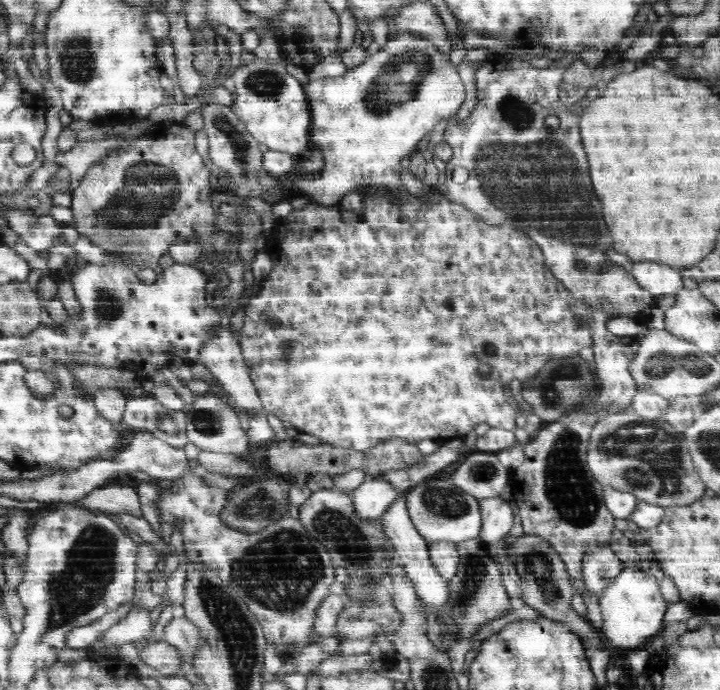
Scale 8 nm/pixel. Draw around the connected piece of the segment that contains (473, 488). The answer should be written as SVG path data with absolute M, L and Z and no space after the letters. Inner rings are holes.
M470 452L468 458L463 458L463 462L452 475L454 485L462 491L468 492L468 495L476 499L488 499L498 497L504 487L512 482L510 471L502 465L502 462L494 454L482 454L482 452Z

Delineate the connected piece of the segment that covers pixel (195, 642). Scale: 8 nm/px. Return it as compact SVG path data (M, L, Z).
M180 613L176 614L163 630L161 640L175 646L182 655L181 662L191 662L193 652L204 643L201 637L201 630L198 626L190 623L186 617Z

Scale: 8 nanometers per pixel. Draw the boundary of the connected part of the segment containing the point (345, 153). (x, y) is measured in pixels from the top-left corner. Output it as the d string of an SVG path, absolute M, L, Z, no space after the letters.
M401 32L389 40L387 45L366 58L366 61L357 68L348 69L348 72L340 78L326 78L320 80L309 81L306 85L307 99L309 100L310 114L311 114L311 126L310 126L310 147L309 150L315 149L322 152L322 158L324 160L324 167L322 168L322 174L318 180L314 180L310 186L310 190L306 188L304 195L306 195L310 202L317 203L318 205L342 205L346 194L351 192L357 192L362 188L370 188L374 184L382 184L382 188L389 188L390 192L400 192L402 188L402 168L400 168L400 162L410 157L410 154L416 150L416 146L426 134L430 134L436 124L442 120L442 118L449 118L454 116L462 106L464 99L466 98L466 92L464 91L464 85L460 80L459 73L456 72L456 68L446 60L444 54L436 52L434 43L426 38L420 36L420 34L414 34L410 32Z

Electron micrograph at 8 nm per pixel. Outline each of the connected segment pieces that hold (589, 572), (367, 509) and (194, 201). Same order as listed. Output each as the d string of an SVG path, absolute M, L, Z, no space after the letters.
M609 546L589 551L582 561L582 579L588 591L601 593L622 569L624 563L620 561Z
M369 477L350 494L358 519L372 521L381 519L395 498L402 495L392 484Z
M174 124L165 134L156 128L154 131L146 132L135 144L120 151L116 156L102 157L87 170L78 188L72 193L70 205L73 214L72 224L80 235L94 243L94 246L110 252L110 255L132 258L134 260L132 263L138 268L154 269L169 246L194 238L206 248L207 253L220 249L230 251L232 235L226 231L217 234L214 231L215 215L209 194L212 190L218 191L222 188L212 188L208 185L213 173L196 151L195 132L185 124Z

